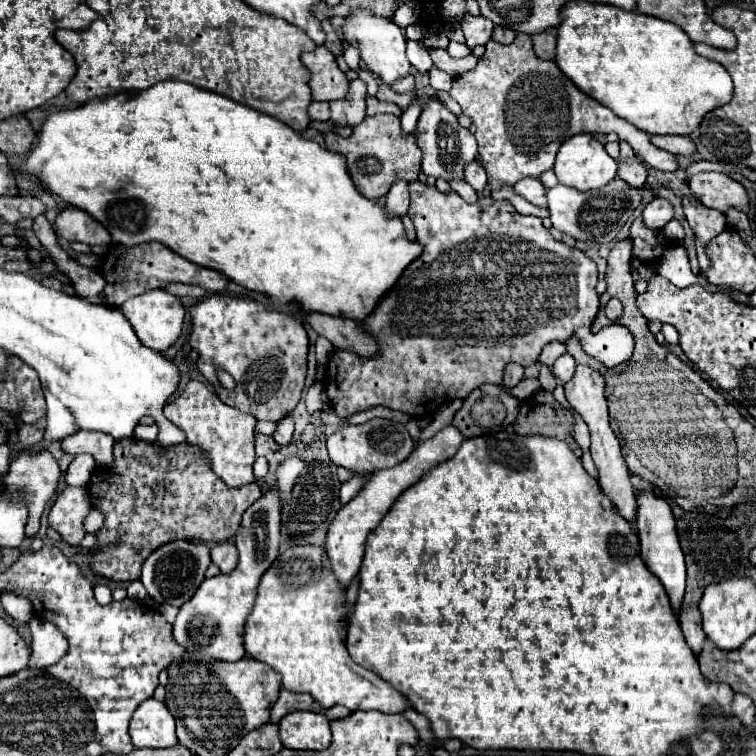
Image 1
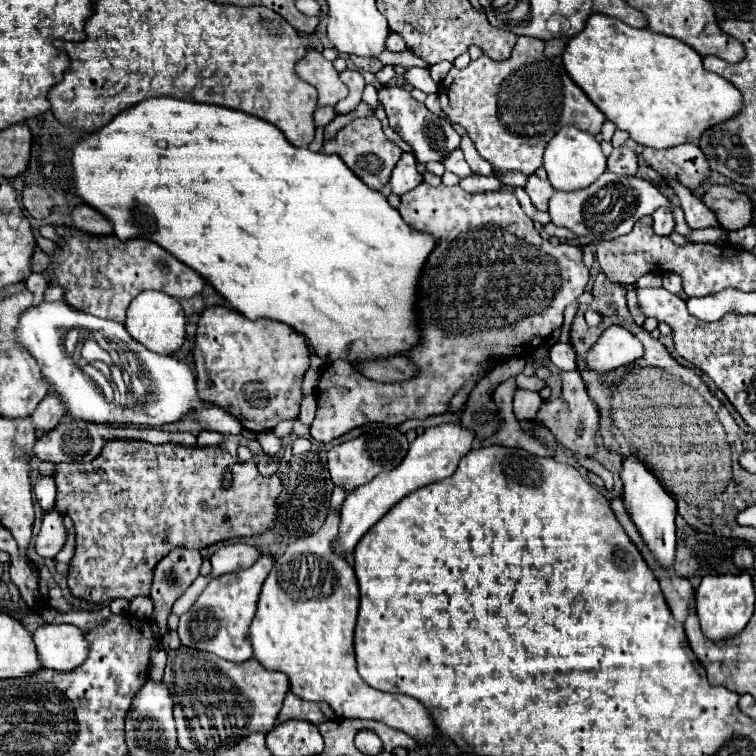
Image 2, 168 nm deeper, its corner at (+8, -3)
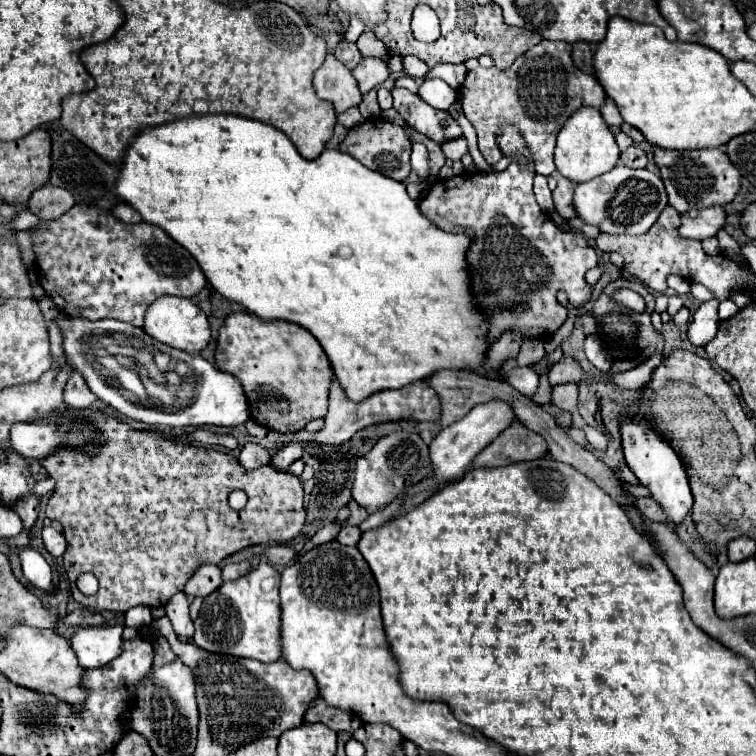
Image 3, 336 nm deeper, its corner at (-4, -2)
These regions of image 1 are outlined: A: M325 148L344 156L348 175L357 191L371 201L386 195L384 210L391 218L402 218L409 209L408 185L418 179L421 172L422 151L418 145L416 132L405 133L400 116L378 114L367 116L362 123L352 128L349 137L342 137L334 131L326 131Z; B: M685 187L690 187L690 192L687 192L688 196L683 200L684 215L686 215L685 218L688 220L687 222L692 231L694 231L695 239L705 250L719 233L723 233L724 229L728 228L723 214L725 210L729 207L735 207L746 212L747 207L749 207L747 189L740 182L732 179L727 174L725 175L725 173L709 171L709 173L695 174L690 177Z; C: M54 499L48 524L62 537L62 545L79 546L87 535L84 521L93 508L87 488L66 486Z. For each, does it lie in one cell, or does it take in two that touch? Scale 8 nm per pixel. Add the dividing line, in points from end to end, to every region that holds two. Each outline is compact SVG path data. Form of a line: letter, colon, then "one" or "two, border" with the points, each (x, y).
A: two, border (408, 184), (404, 180), (396, 180), (386, 194)
B: two, border (688, 195), (692, 195), (701, 204), (714, 208), (722, 214)
C: one

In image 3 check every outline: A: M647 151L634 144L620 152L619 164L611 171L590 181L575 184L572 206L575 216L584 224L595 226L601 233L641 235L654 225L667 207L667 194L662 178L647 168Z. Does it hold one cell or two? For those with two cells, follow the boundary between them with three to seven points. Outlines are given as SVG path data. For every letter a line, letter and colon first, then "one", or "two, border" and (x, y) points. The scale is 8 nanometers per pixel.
A: two, border (619, 164), (634, 168), (646, 168)

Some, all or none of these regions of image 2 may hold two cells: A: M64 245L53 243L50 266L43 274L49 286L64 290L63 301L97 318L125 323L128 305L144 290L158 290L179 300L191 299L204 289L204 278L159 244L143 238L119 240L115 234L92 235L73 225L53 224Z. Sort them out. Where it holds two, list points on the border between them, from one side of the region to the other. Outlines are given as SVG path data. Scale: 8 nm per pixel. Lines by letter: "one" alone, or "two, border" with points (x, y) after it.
A: one

